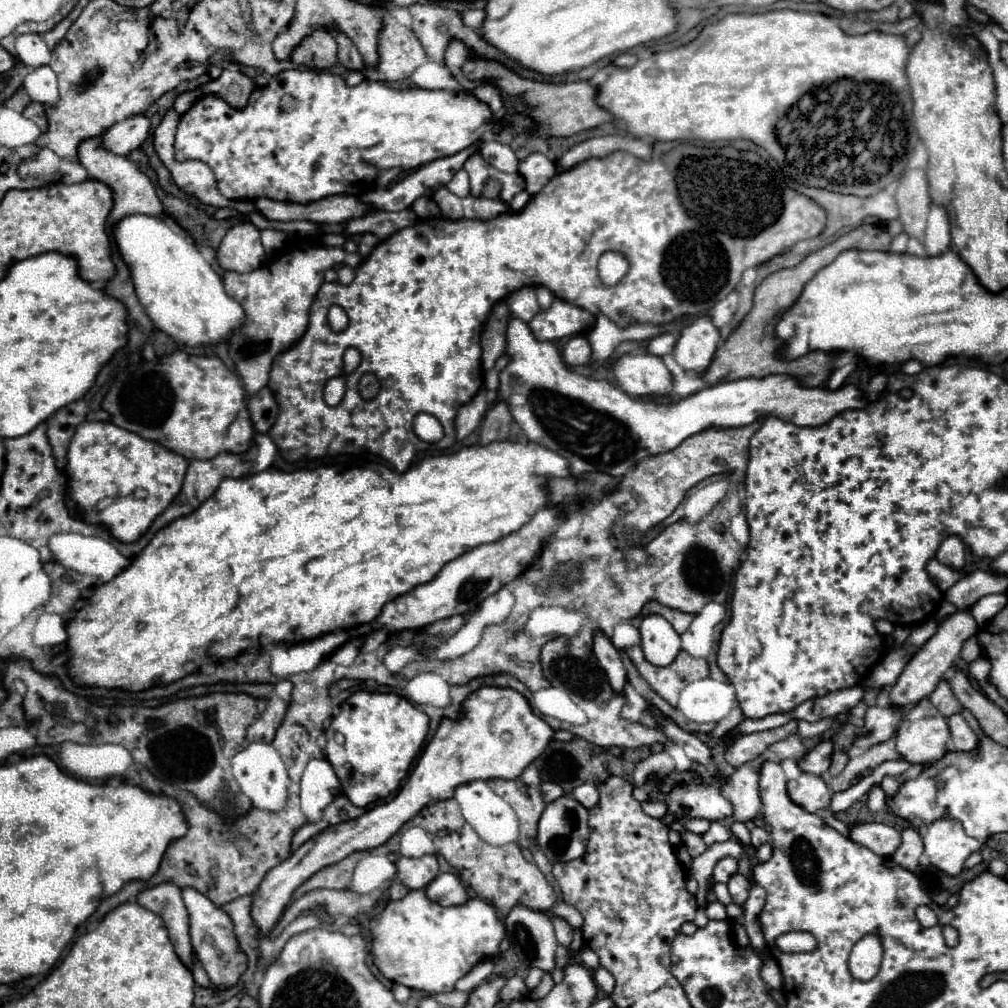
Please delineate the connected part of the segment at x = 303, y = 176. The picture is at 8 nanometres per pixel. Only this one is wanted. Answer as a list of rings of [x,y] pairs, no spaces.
[[[285,70],[285,72],[279,72],[279,74],[271,76],[267,86],[255,88],[243,110],[231,108],[223,98],[219,98],[215,94],[209,94],[209,96],[203,96],[203,98],[195,100],[191,104],[191,108],[185,114],[181,114],[181,120],[179,120],[179,126],[177,126],[177,136],[175,136],[175,158],[179,162],[201,160],[201,162],[209,164],[209,168],[215,172],[219,192],[229,200],[251,200],[253,202],[257,198],[271,198],[271,200],[279,200],[279,202],[309,204],[309,202],[315,202],[315,200],[321,200],[321,198],[327,198],[327,196],[333,196],[333,194],[349,194],[349,186],[359,183],[371,184],[379,176],[379,170],[387,170],[387,168],[415,170],[417,166],[429,164],[437,158],[457,154],[459,150],[469,148],[471,144],[475,144],[485,132],[493,130],[493,128],[495,126],[491,122],[491,110],[485,104],[477,102],[477,98],[473,98],[469,92],[463,92],[463,90],[457,90],[457,92],[451,92],[451,90],[423,90],[423,88],[393,90],[393,88],[385,86],[383,82],[375,82],[375,80],[365,80],[359,86],[349,86],[343,76],[337,76],[337,74],[331,74],[331,72]]]

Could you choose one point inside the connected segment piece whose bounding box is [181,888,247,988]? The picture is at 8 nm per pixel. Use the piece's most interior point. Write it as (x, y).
(211, 933)

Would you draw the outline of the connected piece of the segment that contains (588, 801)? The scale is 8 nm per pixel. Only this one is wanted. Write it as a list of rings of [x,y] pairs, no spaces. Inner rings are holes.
[[[593,784],[577,786],[577,790],[573,790],[573,798],[579,800],[585,808],[593,808],[599,802],[599,794],[597,794],[597,788]]]

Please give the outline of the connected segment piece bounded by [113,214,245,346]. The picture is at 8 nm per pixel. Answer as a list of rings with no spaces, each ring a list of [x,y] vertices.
[[[147,214],[125,216],[115,224],[113,230],[117,248],[131,272],[135,294],[143,304],[145,312],[149,314],[149,318],[153,320],[155,329],[173,336],[181,344],[203,346],[225,340],[229,336],[229,330],[241,326],[241,318],[245,318],[241,304],[225,294],[219,274],[205,262],[199,248],[185,236],[185,232],[181,232],[173,224],[167,224],[167,220],[163,220],[161,216]]]

